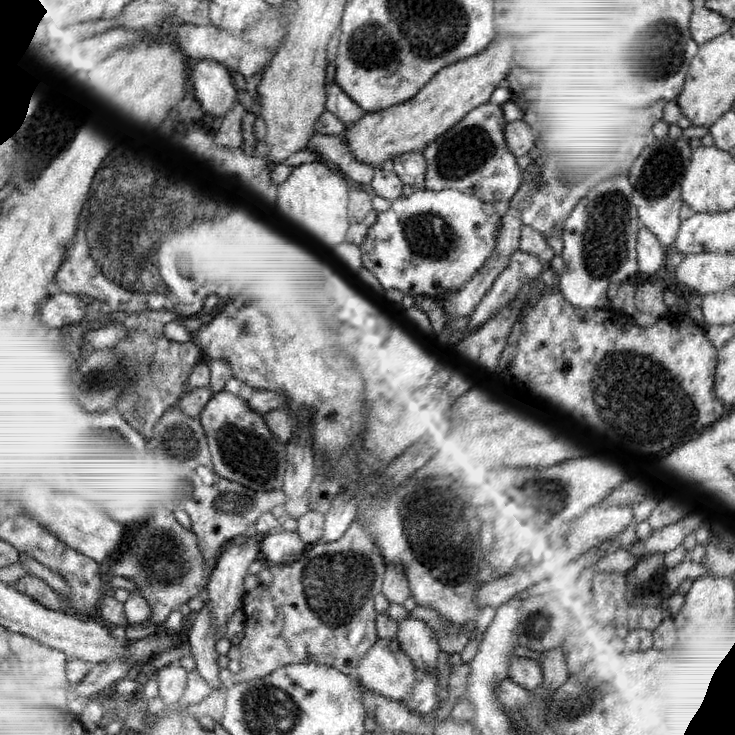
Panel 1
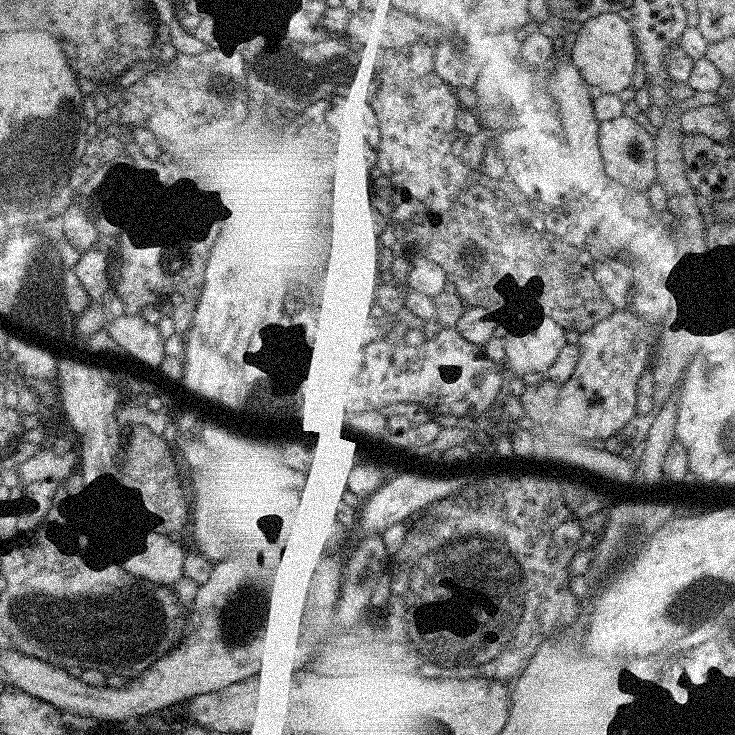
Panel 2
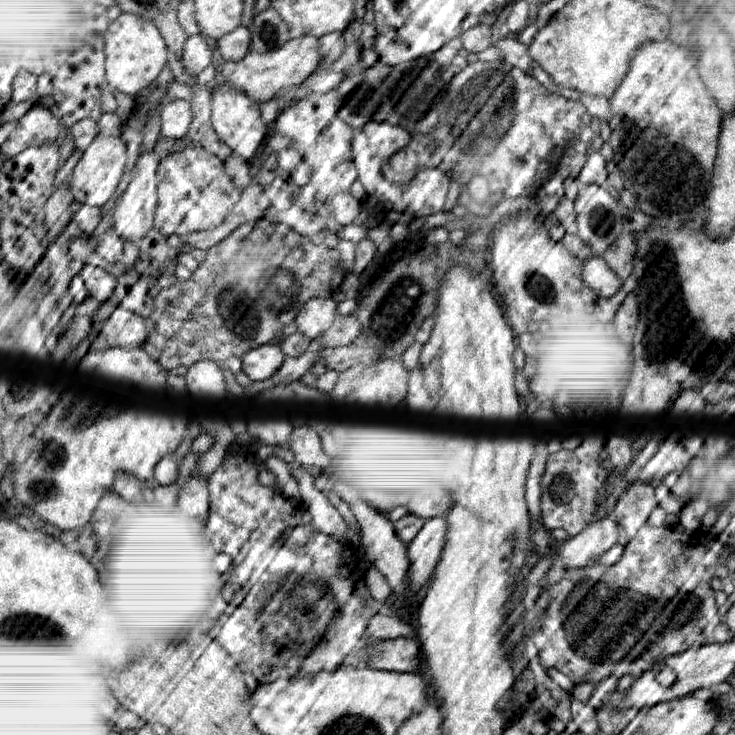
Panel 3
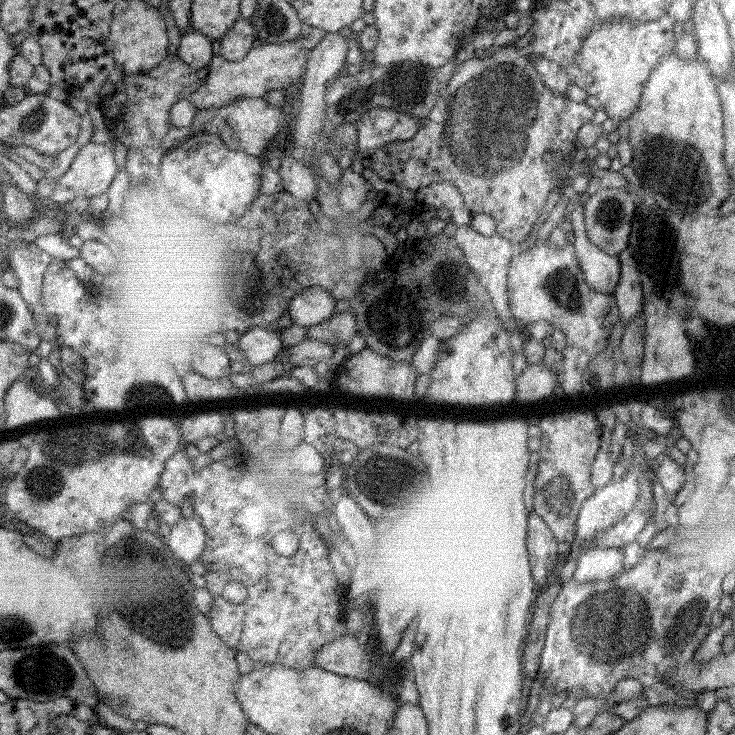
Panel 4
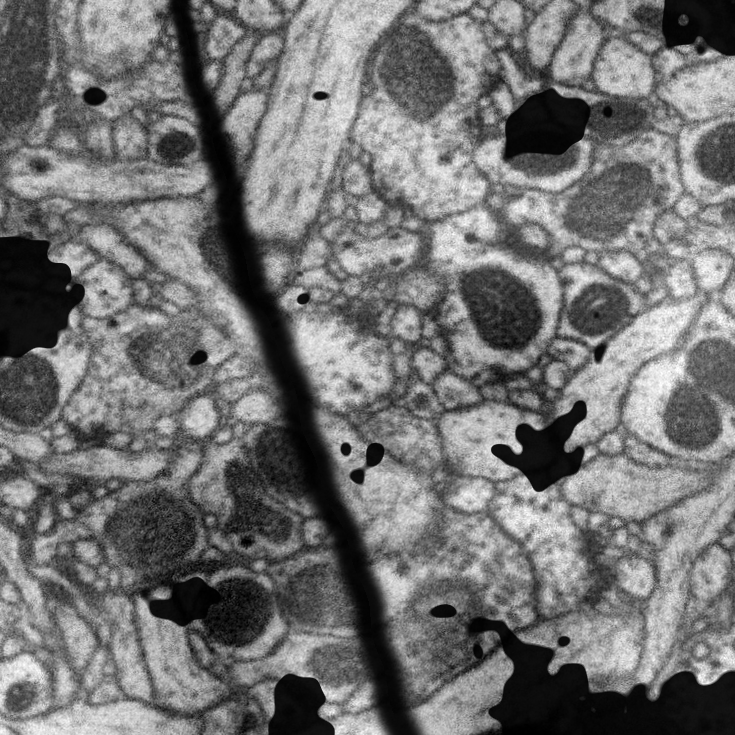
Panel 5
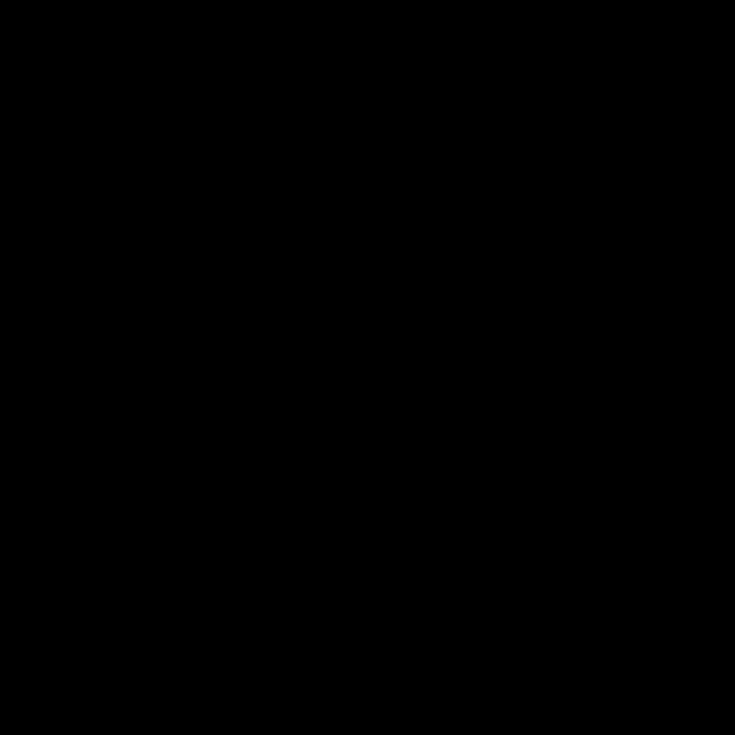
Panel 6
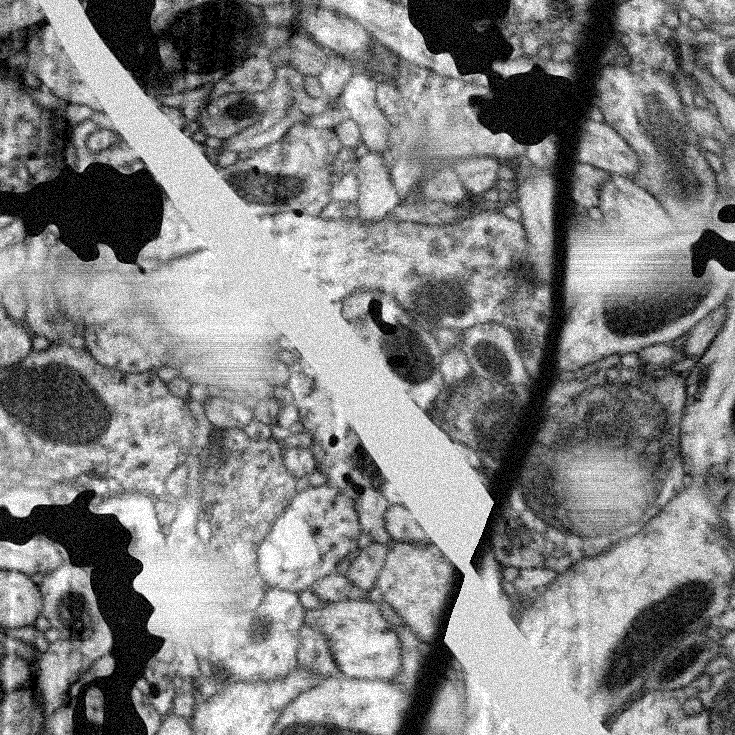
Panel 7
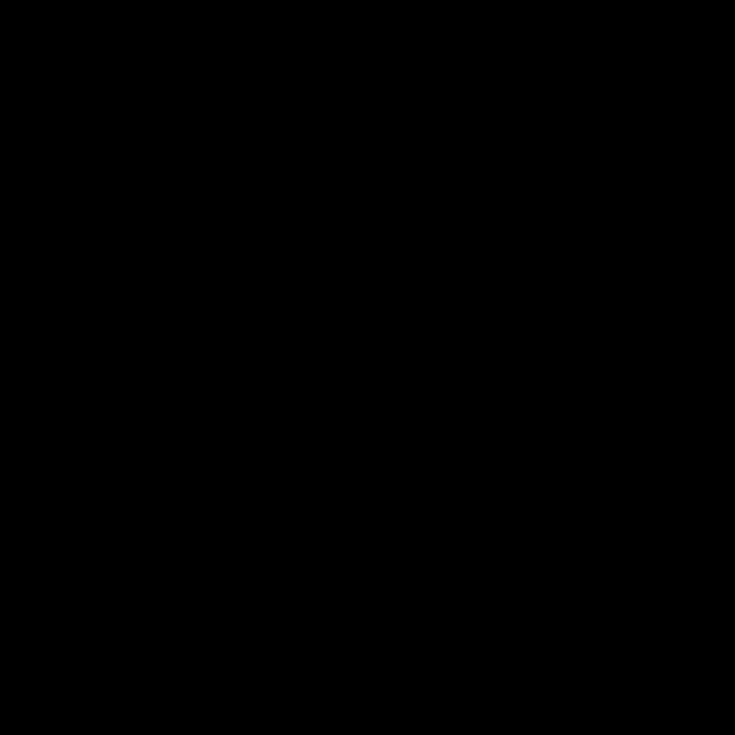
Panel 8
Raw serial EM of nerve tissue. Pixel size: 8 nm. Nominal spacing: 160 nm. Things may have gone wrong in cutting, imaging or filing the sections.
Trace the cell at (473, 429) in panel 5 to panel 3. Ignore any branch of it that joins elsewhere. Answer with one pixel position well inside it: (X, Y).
(101, 424)

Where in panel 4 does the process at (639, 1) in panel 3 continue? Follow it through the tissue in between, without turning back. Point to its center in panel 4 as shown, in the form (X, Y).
(617, 58)

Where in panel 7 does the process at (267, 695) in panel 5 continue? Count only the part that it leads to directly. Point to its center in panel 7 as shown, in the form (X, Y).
(632, 211)

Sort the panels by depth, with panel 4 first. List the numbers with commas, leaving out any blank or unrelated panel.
4, 3, 2, 7, 1, 5

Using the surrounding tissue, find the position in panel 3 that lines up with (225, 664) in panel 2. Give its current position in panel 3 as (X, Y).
(503, 660)

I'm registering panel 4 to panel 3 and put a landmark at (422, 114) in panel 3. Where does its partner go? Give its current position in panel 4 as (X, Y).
(424, 109)

